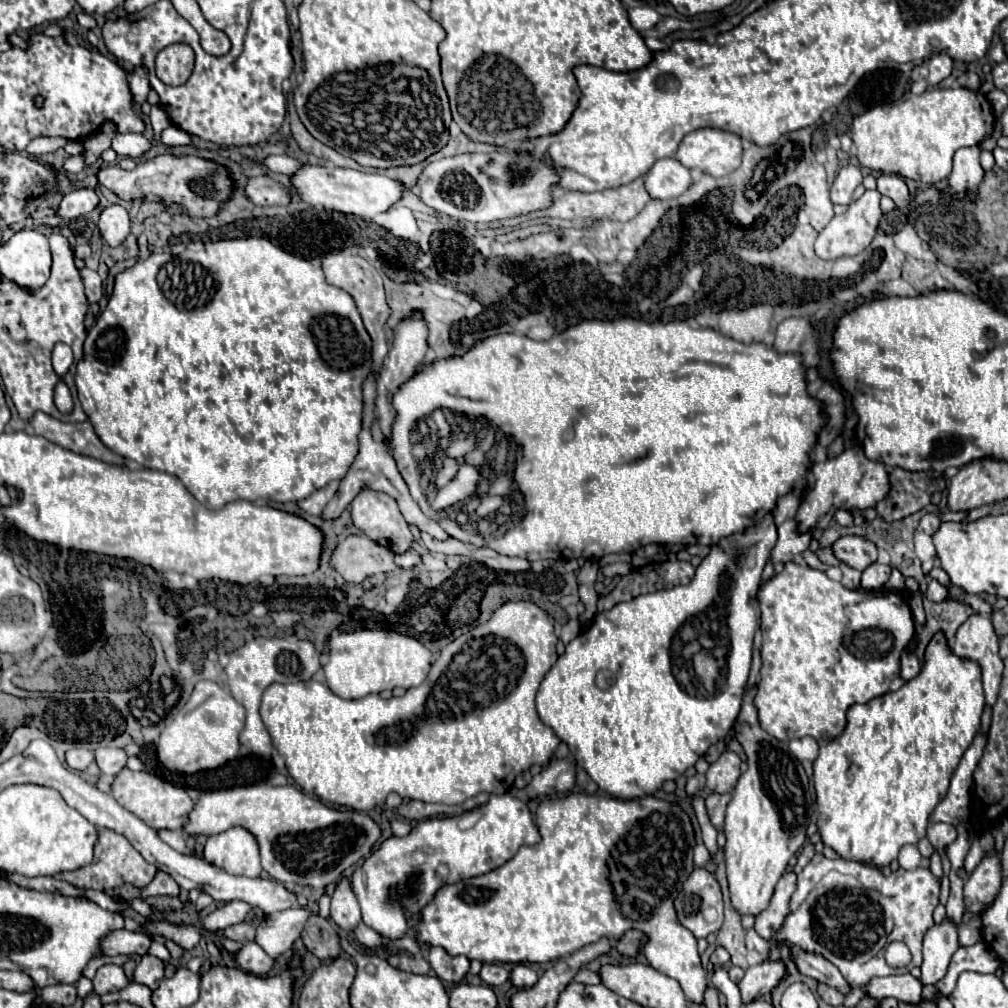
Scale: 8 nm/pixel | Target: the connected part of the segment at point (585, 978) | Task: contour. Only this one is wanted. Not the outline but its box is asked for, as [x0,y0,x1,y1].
[575,968,601,984]

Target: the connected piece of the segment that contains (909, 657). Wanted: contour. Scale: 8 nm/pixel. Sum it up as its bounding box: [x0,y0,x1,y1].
[901,652,921,680]

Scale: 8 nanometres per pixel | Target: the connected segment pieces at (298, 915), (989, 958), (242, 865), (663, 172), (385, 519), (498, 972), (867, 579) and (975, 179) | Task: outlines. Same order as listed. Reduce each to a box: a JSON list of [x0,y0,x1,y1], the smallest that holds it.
[[255,908,309,958],[923,942,999,1000],[203,826,263,878],[645,158,693,198],[351,492,413,554],[479,964,509,986],[861,564,891,590],[949,146,985,192]]

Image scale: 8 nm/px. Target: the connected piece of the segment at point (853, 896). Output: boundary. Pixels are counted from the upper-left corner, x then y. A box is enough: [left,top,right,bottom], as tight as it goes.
[769,854,939,988]

